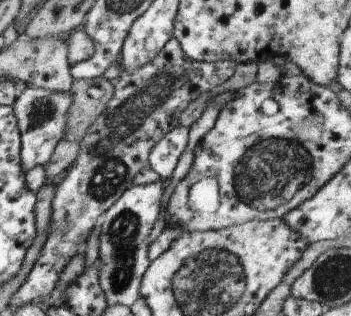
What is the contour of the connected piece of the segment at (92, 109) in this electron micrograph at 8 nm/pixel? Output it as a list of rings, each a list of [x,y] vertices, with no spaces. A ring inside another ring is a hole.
[[[102,76],[95,79],[73,80],[68,90],[73,97],[69,109],[65,112],[65,129],[63,133],[69,135],[75,142],[79,142],[87,131],[87,127],[95,121],[95,117],[101,113],[109,97],[113,95],[113,82],[107,81]],[[89,87],[97,87],[100,97],[91,97],[87,91]]]

